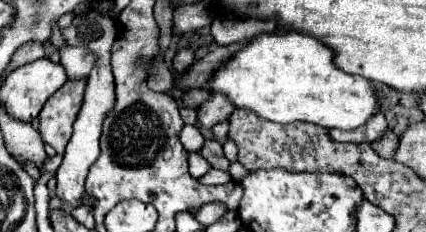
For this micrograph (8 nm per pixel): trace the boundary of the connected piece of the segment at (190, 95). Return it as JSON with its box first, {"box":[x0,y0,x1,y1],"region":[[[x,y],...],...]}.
{"box":[185,89,209,107],"region":[[[191,89],[185,93],[185,105],[193,105],[193,107],[199,107],[201,103],[205,103],[209,99],[209,93],[203,91],[203,89]]]}

